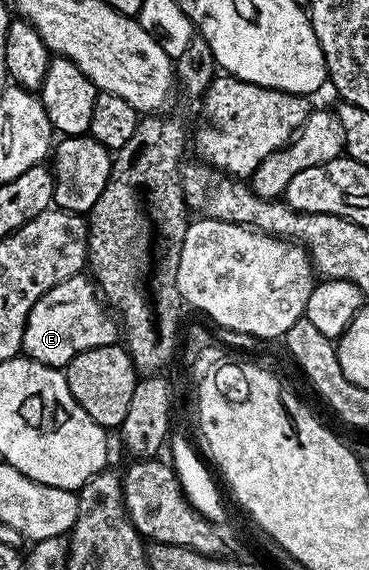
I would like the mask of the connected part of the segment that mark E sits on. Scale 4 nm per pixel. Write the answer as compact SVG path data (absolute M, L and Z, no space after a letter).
M79 274L52 286L52 290L48 290L48 294L44 294L36 306L32 306L24 326L22 352L41 364L65 369L76 354L89 348L113 344L119 336L119 321L100 299L99 289L93 279L89 275Z

